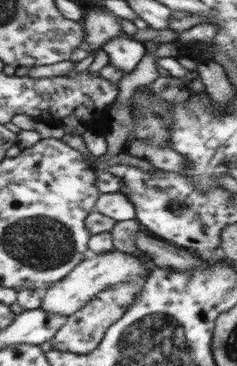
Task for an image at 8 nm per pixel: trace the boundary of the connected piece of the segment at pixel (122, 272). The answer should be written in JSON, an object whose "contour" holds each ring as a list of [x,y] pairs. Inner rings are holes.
{"contour":[[[116,250],[103,254],[89,254],[65,278],[42,292],[43,299],[41,299],[40,309],[49,311],[53,315],[65,315],[68,318],[95,299],[103,289],[115,286],[119,282],[137,282],[137,278],[141,278],[141,276],[149,277],[152,265],[151,257],[144,252],[140,256]]]}

